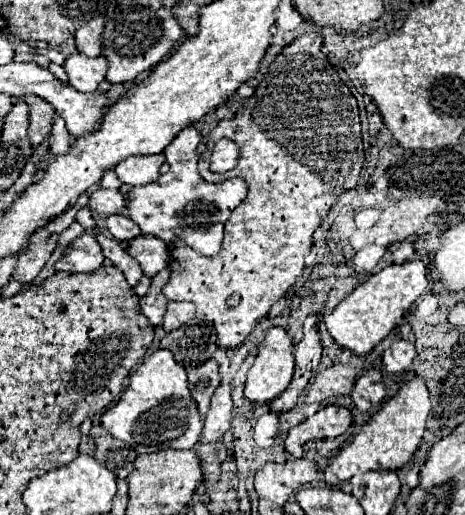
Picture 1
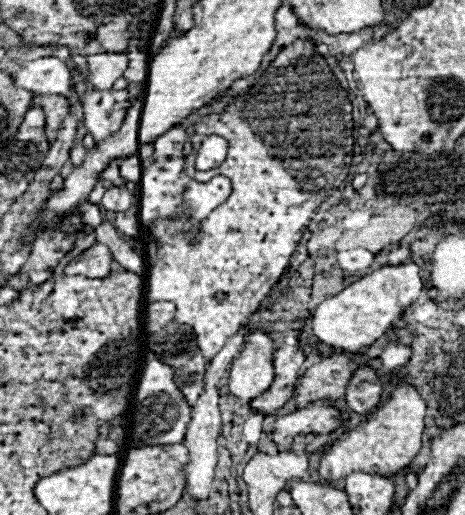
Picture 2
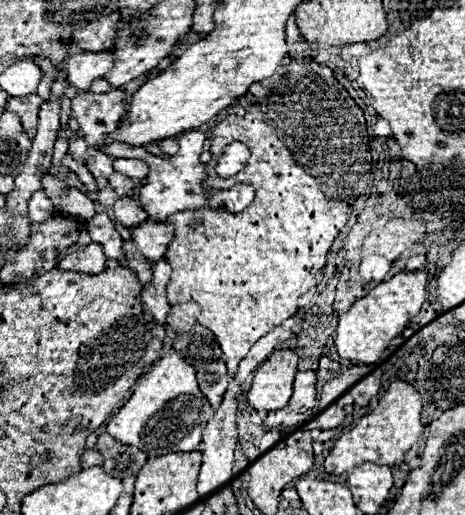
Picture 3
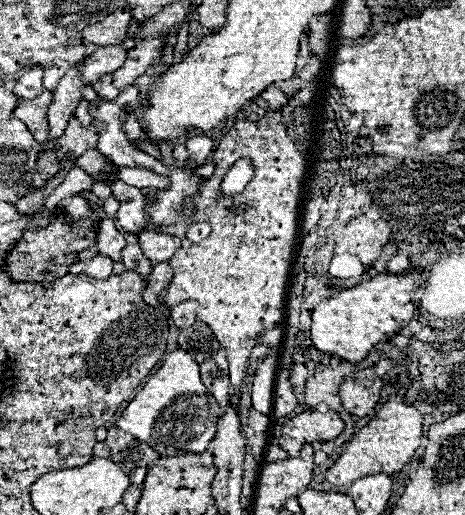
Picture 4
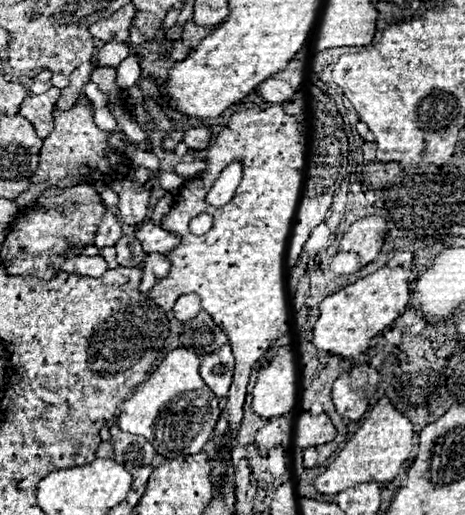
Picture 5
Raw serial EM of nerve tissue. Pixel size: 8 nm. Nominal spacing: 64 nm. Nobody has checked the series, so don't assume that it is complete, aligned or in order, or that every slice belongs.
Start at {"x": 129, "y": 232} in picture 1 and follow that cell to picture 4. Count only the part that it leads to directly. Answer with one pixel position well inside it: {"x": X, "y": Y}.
{"x": 132, "y": 219}

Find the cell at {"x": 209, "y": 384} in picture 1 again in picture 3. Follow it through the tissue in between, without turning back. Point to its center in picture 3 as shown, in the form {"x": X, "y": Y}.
{"x": 212, "y": 379}

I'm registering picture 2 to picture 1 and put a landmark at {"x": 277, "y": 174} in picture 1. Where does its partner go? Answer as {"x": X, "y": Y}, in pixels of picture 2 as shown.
{"x": 259, "y": 173}

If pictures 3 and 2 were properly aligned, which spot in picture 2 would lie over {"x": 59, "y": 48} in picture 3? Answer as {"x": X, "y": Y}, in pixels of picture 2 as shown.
{"x": 87, "y": 44}

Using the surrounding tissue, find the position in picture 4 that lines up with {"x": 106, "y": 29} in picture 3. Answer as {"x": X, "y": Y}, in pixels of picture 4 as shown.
{"x": 115, "y": 26}

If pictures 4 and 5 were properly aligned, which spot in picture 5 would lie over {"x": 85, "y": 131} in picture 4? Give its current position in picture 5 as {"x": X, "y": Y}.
{"x": 88, "y": 127}

